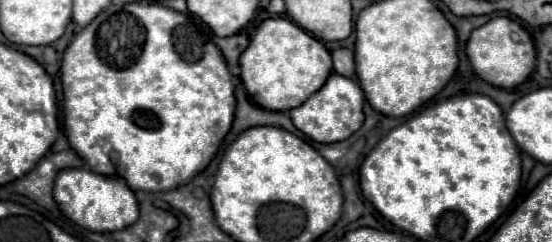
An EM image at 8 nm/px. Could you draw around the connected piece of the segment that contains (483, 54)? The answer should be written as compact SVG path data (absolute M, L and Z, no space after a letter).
M497 16L493 20L489 20L487 24L483 24L481 28L475 28L467 42L467 58L473 66L473 70L485 82L489 82L497 88L505 88L505 90L523 84L529 78L529 74L535 70L533 40L521 42L521 40L515 40L513 36L529 36L529 34L515 20L511 20L507 16Z

